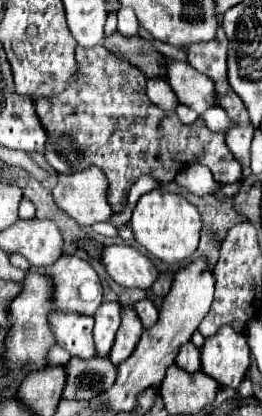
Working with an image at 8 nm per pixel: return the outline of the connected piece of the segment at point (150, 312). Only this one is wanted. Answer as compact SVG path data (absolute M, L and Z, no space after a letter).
M150 298L136 302L134 310L136 310L140 322L144 324L144 328L150 328L156 322L156 306L154 306L154 302Z

